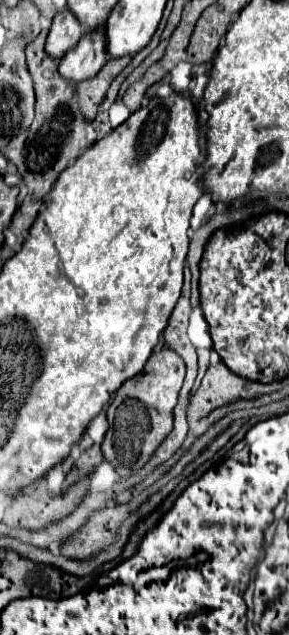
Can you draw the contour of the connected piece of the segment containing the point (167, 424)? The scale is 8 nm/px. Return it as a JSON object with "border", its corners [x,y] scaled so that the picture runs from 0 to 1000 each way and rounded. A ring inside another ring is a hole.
{"border":[[[557,546],[516,562],[502,581],[474,594],[433,600],[398,619],[391,635],[370,644],[377,676],[349,698],[349,710],[370,729],[398,735],[446,735],[453,745],[481,742],[543,710],[557,694],[599,679],[599,641],[612,638],[619,613],[633,606],[640,575],[612,556]]]}

